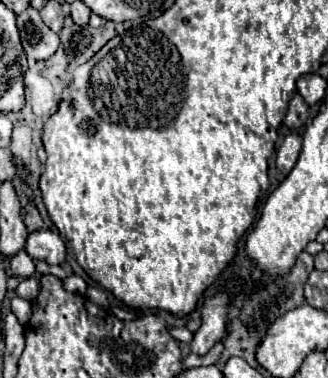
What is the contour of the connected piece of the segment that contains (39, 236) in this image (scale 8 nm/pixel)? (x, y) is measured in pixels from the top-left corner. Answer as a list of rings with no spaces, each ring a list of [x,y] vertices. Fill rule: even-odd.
[[[38,229],[32,231],[26,239],[26,253],[32,259],[38,261],[46,261],[50,265],[60,265],[66,257],[66,247],[64,241],[60,239],[58,233],[50,231],[50,229]]]

